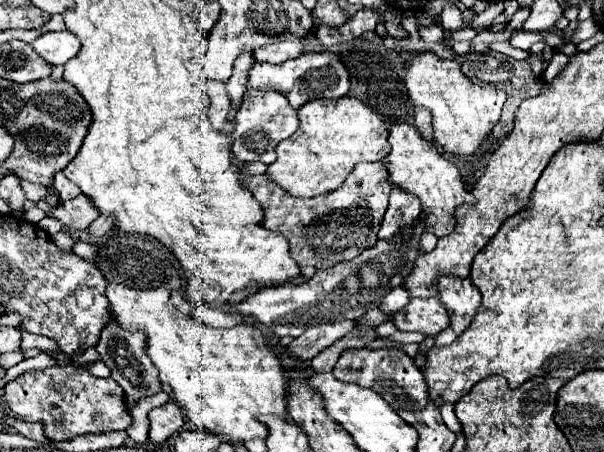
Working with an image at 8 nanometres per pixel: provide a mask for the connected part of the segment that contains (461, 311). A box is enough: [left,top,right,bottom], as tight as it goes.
[438,276,482,336]

